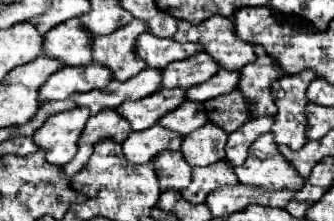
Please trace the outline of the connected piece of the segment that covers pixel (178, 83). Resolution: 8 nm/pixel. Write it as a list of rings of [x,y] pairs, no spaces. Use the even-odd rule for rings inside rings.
[[[197,53],[191,59],[183,59],[177,63],[169,63],[163,69],[163,87],[183,87],[189,89],[211,79],[219,71],[217,63],[209,59],[205,53]]]

